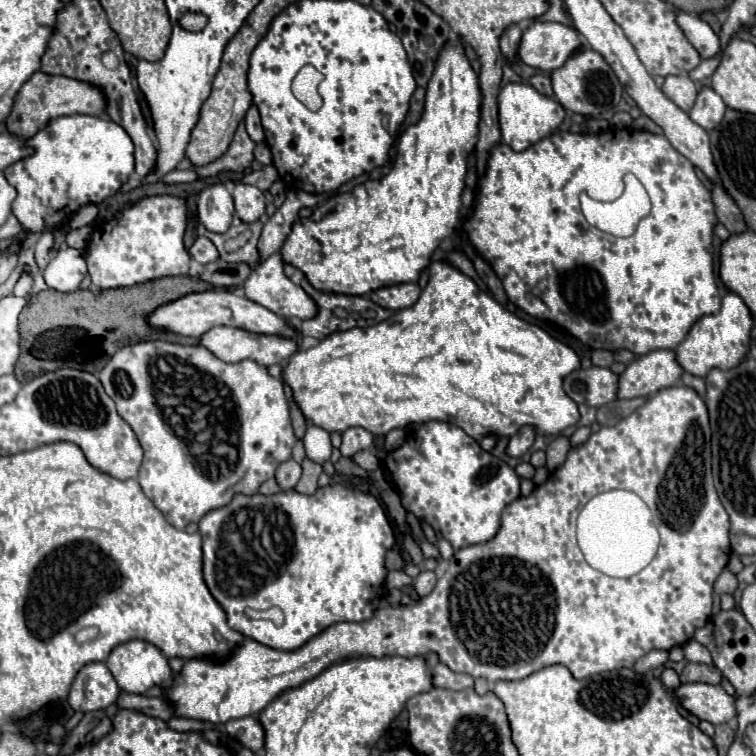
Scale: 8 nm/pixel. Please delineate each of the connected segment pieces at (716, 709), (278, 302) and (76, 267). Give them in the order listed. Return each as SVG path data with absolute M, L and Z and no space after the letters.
M686 683L674 691L674 697L698 719L714 725L728 723L736 717L736 697L726 693L722 685Z
M280 251L274 253L274 255L270 255L266 261L262 261L262 263L250 273L250 277L248 277L246 283L244 283L244 293L246 293L246 297L252 299L254 303L264 305L266 309L278 313L280 317L286 317L286 319L298 317L298 319L304 321L304 319L312 319L312 317L316 317L318 307L316 307L314 299L312 299L312 297L310 297L300 285L292 283L292 281L284 275L282 265L284 265L284 263L282 263L282 255L280 255Z
M62 247L44 269L44 281L54 291L76 291L86 275L86 261L78 249Z

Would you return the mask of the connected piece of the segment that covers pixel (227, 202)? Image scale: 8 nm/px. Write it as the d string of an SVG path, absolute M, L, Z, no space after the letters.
M210 185L198 197L198 219L212 233L228 231L234 215L232 195L224 185Z

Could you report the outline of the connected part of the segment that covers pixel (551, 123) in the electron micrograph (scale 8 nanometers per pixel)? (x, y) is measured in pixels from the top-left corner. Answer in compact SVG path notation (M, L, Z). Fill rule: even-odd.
M508 83L500 89L498 95L498 109L500 109L500 131L502 131L502 141L512 147L514 151L524 151L532 143L544 139L546 135L554 133L560 123L564 121L564 107L554 101L548 95L538 93L532 85L526 83Z

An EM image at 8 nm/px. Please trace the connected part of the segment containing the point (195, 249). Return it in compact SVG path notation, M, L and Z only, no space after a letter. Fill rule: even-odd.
M196 237L196 241L192 243L192 247L188 251L190 251L192 259L196 259L200 263L214 263L214 261L218 261L218 251L206 237Z

